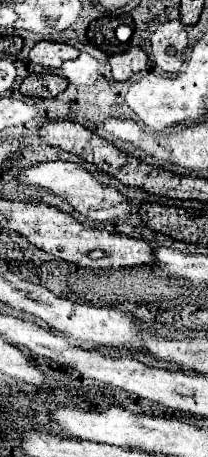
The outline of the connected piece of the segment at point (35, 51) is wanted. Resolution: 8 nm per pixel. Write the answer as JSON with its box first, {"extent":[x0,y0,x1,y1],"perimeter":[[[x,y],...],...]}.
{"extent":[28,42,80,68],"perimeter":[[[38,42],[30,50],[28,58],[34,64],[40,64],[44,68],[58,68],[62,62],[78,58],[78,54],[80,52],[74,46],[68,46],[68,44],[60,44],[60,42]]]}

